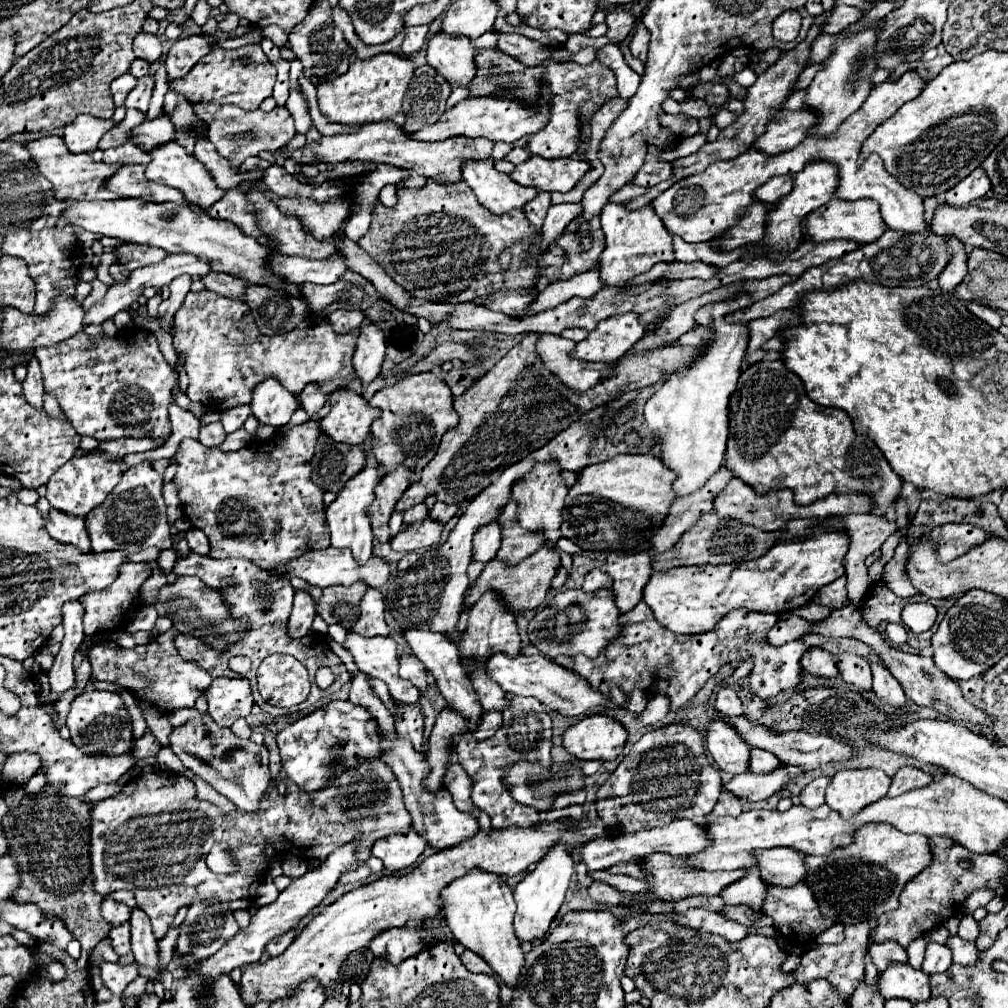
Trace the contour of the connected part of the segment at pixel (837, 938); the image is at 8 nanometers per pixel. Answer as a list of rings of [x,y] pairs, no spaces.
[[[835,923],[833,927],[829,927],[827,931],[823,931],[819,937],[817,937],[817,943],[841,943],[843,941],[843,925]]]

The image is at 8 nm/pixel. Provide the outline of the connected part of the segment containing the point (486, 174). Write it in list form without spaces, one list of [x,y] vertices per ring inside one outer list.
[[[493,159],[467,161],[463,163],[461,173],[463,181],[473,189],[477,201],[495,215],[521,209],[537,195],[533,187],[521,187],[509,175],[499,173]]]

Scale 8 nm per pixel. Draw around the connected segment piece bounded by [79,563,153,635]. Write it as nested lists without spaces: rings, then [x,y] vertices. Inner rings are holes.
[[[123,563],[117,579],[109,587],[83,595],[79,601],[85,607],[85,615],[83,615],[85,633],[95,635],[99,631],[111,631],[121,627],[127,621],[125,615],[129,613],[129,609],[139,605],[139,589],[145,583],[145,579],[149,579],[151,575],[153,575],[153,569],[149,563]]]

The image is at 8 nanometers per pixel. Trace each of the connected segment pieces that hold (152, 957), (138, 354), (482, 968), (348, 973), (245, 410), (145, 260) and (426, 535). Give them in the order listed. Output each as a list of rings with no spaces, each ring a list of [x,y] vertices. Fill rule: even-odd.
[[[133,909],[129,923],[131,923],[131,949],[135,953],[135,961],[159,969],[157,939],[153,937],[149,917],[141,909]]]
[[[83,330],[73,337],[58,343],[49,349],[37,349],[35,357],[41,363],[43,371],[43,383],[45,391],[57,397],[65,417],[71,421],[75,431],[79,435],[95,437],[97,441],[109,441],[109,439],[121,439],[121,437],[149,437],[159,439],[161,445],[171,435],[171,423],[169,423],[169,405],[173,399],[173,389],[177,387],[177,371],[163,359],[157,339],[153,333],[145,331],[145,335],[133,335],[129,339],[123,337],[107,337],[99,335],[89,338]]]
[[[465,949],[465,953],[461,955],[461,963],[463,963],[469,971],[473,971],[473,973],[487,973],[487,975],[493,975],[493,969],[491,969],[479,955],[475,955],[473,951],[467,951],[467,949]]]
[[[359,949],[355,953],[351,953],[345,963],[343,963],[343,979],[349,981],[349,983],[357,983],[361,985],[371,969],[371,961],[375,959],[375,955],[369,951],[369,949]]]
[[[239,405],[239,407],[233,407],[229,411],[223,411],[221,413],[221,423],[223,423],[227,433],[233,433],[233,431],[243,427],[243,423],[249,415],[251,415],[251,407],[249,405]]]
[[[133,243],[117,247],[115,253],[119,255],[119,263],[123,263],[129,271],[135,271],[137,267],[143,267],[143,265],[163,261],[167,255],[165,251],[161,251],[157,247],[137,247]]]
[[[429,517],[411,525],[403,525],[401,531],[391,537],[389,545],[393,551],[401,553],[413,553],[413,551],[423,551],[433,545],[439,545],[443,525],[431,521]]]

